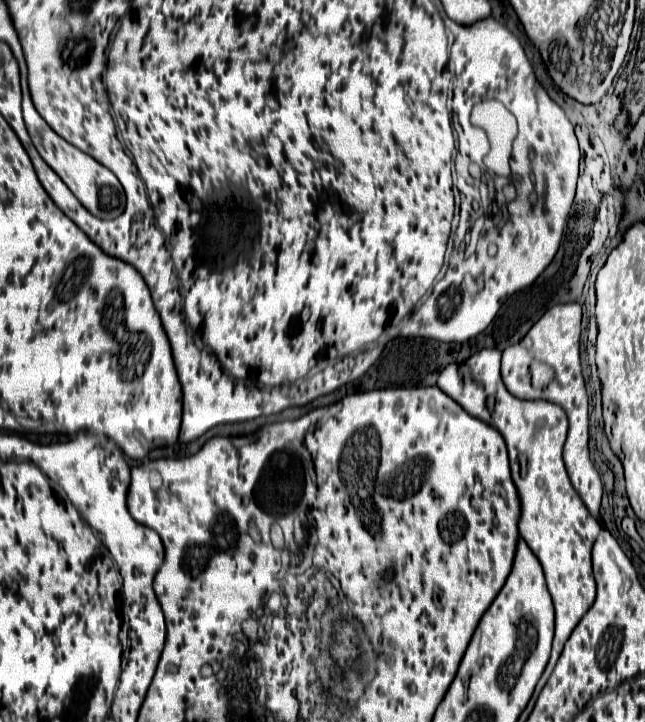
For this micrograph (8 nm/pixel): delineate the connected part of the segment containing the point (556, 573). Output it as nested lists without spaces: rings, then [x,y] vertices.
[[[485,348],[479,350],[477,354],[473,354],[465,364],[449,364],[439,380],[437,386],[451,396],[457,404],[461,404],[461,408],[465,408],[465,412],[469,412],[471,416],[487,422],[489,426],[493,426],[495,430],[501,432],[501,436],[505,438],[507,450],[509,450],[509,462],[511,462],[511,478],[515,482],[517,494],[519,494],[519,502],[521,502],[521,514],[519,514],[519,534],[521,538],[529,544],[529,548],[533,550],[533,554],[539,558],[543,572],[545,572],[545,580],[547,580],[547,588],[551,592],[553,604],[555,604],[555,638],[553,638],[553,652],[551,652],[551,660],[537,684],[537,690],[533,694],[533,700],[537,696],[537,692],[543,688],[543,684],[547,682],[547,678],[553,672],[553,666],[563,650],[563,644],[567,642],[567,638],[571,636],[573,628],[579,624],[581,616],[591,608],[593,600],[596,597],[596,582],[593,580],[593,570],[591,570],[591,546],[601,530],[599,522],[589,514],[589,510],[585,508],[583,500],[579,498],[579,494],[575,492],[575,488],[571,486],[571,480],[567,476],[567,470],[563,466],[563,444],[565,444],[565,436],[567,436],[567,414],[559,404],[547,402],[547,400],[519,400],[515,396],[511,396],[505,388],[505,384],[501,382],[501,374],[499,374],[499,364],[501,364],[501,352],[497,348]]]

